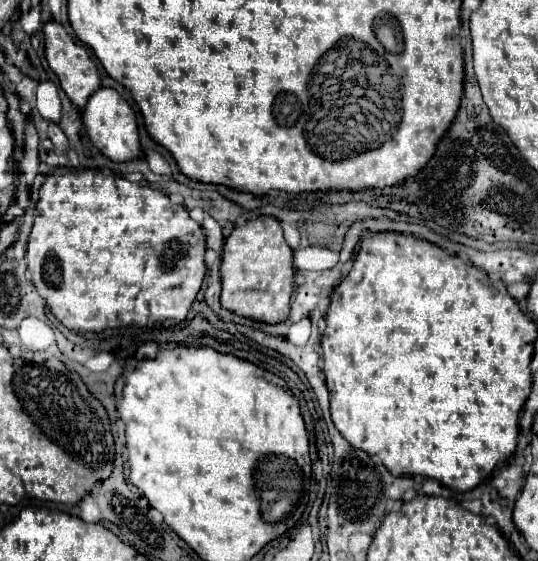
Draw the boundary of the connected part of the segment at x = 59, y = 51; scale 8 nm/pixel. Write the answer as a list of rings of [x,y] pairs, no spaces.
[[[52,19],[52,21],[44,23],[42,33],[44,33],[44,53],[46,53],[50,69],[58,75],[60,85],[62,85],[64,93],[70,97],[70,101],[78,107],[84,107],[86,99],[94,93],[94,89],[100,87],[100,77],[98,77],[96,65],[92,63],[92,59],[84,47],[76,47],[76,43],[70,39],[66,29],[58,21]]]

